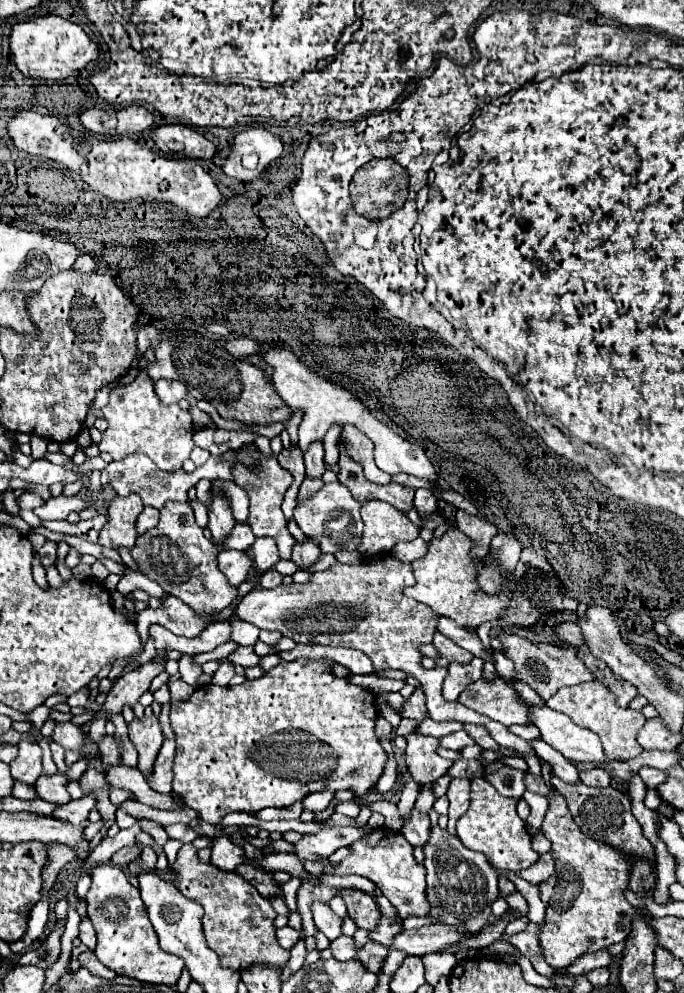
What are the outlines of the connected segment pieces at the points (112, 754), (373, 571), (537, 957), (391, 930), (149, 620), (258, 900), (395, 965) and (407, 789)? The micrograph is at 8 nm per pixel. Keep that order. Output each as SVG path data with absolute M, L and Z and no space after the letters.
M104 736L102 740L100 740L100 746L98 746L98 750L100 750L100 754L102 754L102 764L104 766L112 766L112 764L120 764L120 752L118 752L118 746L116 746L116 742L114 742L114 738L112 736Z
M380 554L380 558L366 558L360 564L334 564L330 570L316 572L306 584L280 584L272 590L254 588L240 600L236 616L262 630L278 630L282 636L294 638L302 644L344 646L360 650L372 660L376 670L394 668L406 672L408 676L414 676L424 688L430 718L486 726L492 738L502 748L520 754L528 762L528 772L540 776L540 758L536 756L528 740L514 736L504 724L492 722L492 718L482 716L460 702L444 700L440 688L446 672L426 670L420 664L422 654L418 652L418 644L432 642L432 634L436 630L436 614L428 606L400 592L404 586L410 584L414 584L412 566L396 560L392 554Z
M530 922L521 933L515 934L512 937L504 935L502 941L516 946L520 953L532 962L532 966L534 966L534 970L536 970L538 974L542 974L542 976L552 976L552 972L556 972L556 970L554 970L554 968L544 960L539 945L538 932L538 925Z
M382 916L378 928L370 932L370 940L388 946L388 940L392 940L392 936L394 936L396 932L400 932L400 930L402 930L402 922L396 922L396 920L390 920L390 918L384 918L384 916Z
M176 596L162 598L162 606L157 609L140 611L136 624L144 646L147 642L147 630L151 624L160 624L170 632L186 638L194 638L204 630L204 620L196 616L192 608L178 600Z
M184 844L178 850L178 860L176 864L169 867L168 871L160 871L155 869L159 876L164 880L170 880L176 884L176 888L190 900L196 900L202 904L204 908L204 916L202 916L202 928L204 934L216 934L212 938L218 938L218 956L222 960L224 968L232 968L232 970L246 970L252 964L266 964L268 968L282 968L288 958L290 958L290 950L284 950L276 936L274 936L274 918L276 912L272 910L268 898L264 898L252 884L248 884L242 876L238 876L236 872L224 872L220 868L214 868L212 864L202 864L198 862L196 856L196 848L192 844Z
M390 950L386 960L384 960L384 966L382 966L382 972L388 974L388 976L394 976L396 970L400 968L400 964L404 962L406 958L406 952L400 952L400 950Z
M410 780L410 782L402 788L402 798L400 798L400 802L398 802L398 812L400 812L400 818L402 818L404 824L408 822L408 812L410 812L410 808L412 808L414 802L416 802L416 794L418 794L418 784L416 784L414 780Z

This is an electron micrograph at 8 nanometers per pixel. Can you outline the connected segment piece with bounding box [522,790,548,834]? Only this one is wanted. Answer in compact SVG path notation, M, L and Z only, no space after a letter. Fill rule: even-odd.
M528 790L524 792L522 798L528 802L528 806L532 810L530 816L528 816L528 820L526 820L526 824L528 824L530 834L534 834L540 828L540 824L544 820L544 814L548 812L548 798L540 796L540 794L534 794L534 792L528 792Z

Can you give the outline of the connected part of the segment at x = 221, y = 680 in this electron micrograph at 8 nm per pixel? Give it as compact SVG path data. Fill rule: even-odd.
M222 662L220 668L216 670L216 674L212 676L212 682L218 684L218 686L226 686L234 674L236 674L236 672L234 672L234 666L228 664L228 662Z

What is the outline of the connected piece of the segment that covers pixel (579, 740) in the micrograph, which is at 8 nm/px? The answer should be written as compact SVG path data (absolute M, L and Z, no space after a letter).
M530 706L530 712L532 722L534 726L538 726L542 738L564 758L594 764L602 764L604 760L608 760L604 756L600 738L592 730L572 724L568 716L554 712L548 706Z

